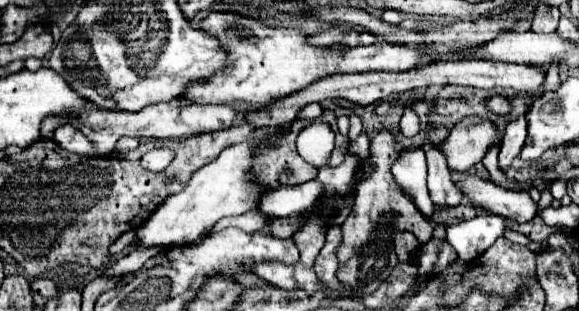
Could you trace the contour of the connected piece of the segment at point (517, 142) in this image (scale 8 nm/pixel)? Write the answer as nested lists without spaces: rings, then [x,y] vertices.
[[[520,115],[506,125],[504,139],[500,143],[500,169],[502,171],[508,169],[512,159],[520,155],[520,151],[524,147],[524,141],[526,141],[526,135],[528,135],[526,115]]]

